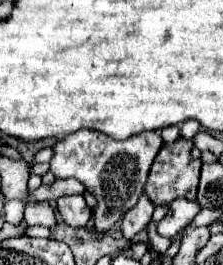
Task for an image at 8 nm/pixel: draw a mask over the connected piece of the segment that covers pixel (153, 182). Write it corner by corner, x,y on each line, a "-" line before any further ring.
179,137
175,143
163,143
161,151
157,153
147,183
145,183
145,195
151,199
153,205
169,205
177,197
185,197
189,201
195,201
197,185
199,185
199,173
201,173
201,159
193,159
191,153
191,139

